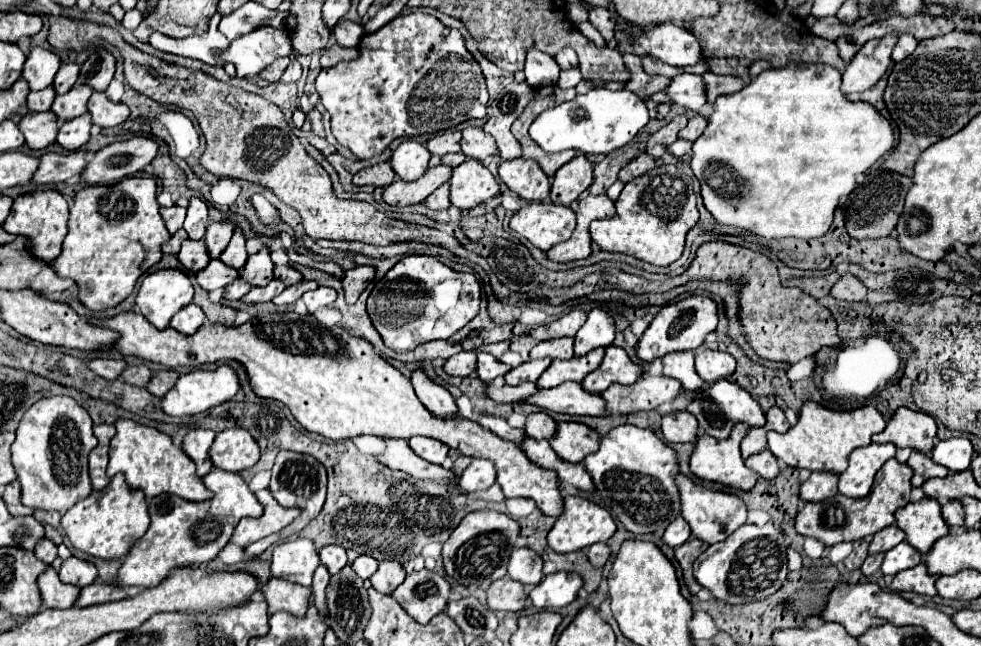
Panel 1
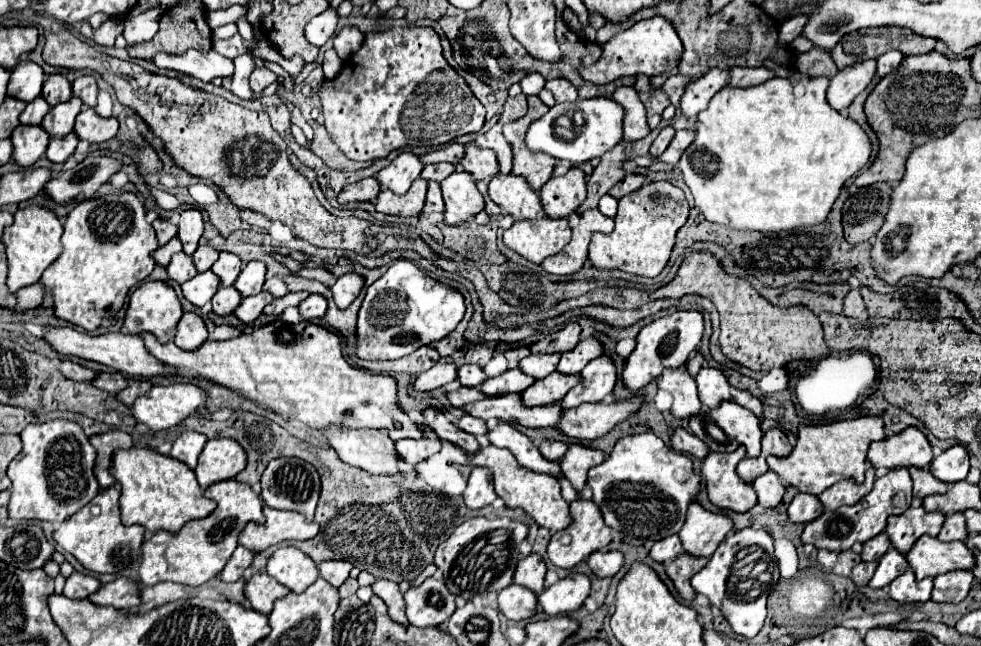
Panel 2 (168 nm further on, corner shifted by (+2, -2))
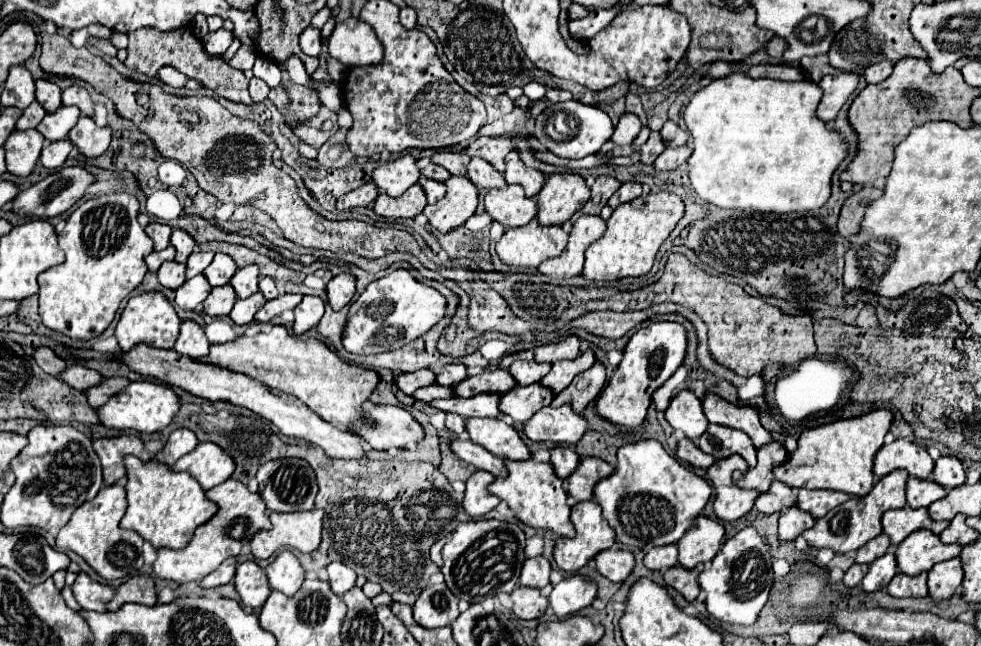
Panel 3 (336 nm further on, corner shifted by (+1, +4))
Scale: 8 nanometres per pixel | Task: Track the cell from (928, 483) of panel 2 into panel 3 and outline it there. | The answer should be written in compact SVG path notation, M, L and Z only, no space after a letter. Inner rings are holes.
M910 478L906 486L906 498L910 508L920 508L920 506L930 506L930 502L936 502L944 498L948 490L940 486L934 480L922 480L922 478Z

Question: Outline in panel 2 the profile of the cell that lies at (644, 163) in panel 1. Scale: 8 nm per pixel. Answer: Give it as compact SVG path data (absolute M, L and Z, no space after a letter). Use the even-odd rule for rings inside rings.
M627 174L619 184L615 184L613 188L611 188L611 196L613 198L623 198L623 196L627 196L627 194L631 194L631 192L635 192L639 186L643 186L643 176L639 176L639 174Z

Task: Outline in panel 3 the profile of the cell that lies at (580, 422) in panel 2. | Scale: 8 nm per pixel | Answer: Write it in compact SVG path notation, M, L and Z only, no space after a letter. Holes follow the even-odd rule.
M570 404L560 408L546 406L538 410L526 424L524 432L534 442L552 442L552 444L572 444L578 442L588 430L588 420L574 412Z

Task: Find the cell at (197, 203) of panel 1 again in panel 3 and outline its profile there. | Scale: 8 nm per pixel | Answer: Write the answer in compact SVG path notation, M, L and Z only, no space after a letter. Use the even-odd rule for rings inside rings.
M174 228L172 238L170 238L170 244L176 248L176 260L178 260L178 262L186 262L186 258L192 254L194 238L192 238L186 230Z

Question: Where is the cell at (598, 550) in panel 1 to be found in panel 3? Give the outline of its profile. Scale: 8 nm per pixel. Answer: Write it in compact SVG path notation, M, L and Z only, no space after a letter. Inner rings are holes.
M602 550L596 556L598 572L612 582L622 582L634 568L634 554L628 550Z

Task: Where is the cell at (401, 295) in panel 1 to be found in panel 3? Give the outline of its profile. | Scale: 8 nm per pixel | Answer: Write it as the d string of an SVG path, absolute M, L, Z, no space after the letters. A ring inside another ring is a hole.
M396 268L388 276L368 284L360 298L350 306L342 344L352 354L382 354L396 350L424 336L444 318L444 314L446 298L438 290L418 282L410 270Z

